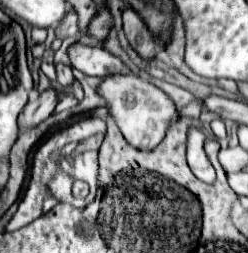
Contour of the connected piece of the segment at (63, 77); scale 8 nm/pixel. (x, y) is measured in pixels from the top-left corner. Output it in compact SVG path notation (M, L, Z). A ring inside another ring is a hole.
M59 64L59 66L57 66L57 86L59 86L59 90L61 90L61 92L71 90L73 82L75 82L75 78L73 78L71 68L67 68L67 66Z

